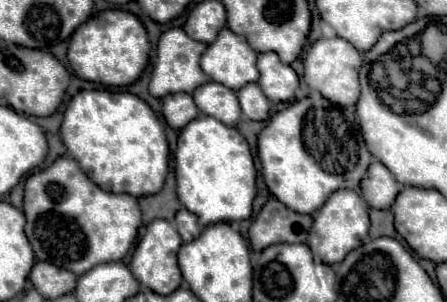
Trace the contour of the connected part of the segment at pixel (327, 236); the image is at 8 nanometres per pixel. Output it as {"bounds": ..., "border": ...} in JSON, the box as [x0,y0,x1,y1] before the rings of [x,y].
{"bounds":[309,189,369,265],"border":[[[339,189],[333,193],[321,209],[313,213],[313,225],[309,229],[309,247],[313,251],[315,261],[335,265],[345,259],[345,255],[357,245],[361,245],[361,239],[369,233],[369,205],[353,191],[353,189]]]}

